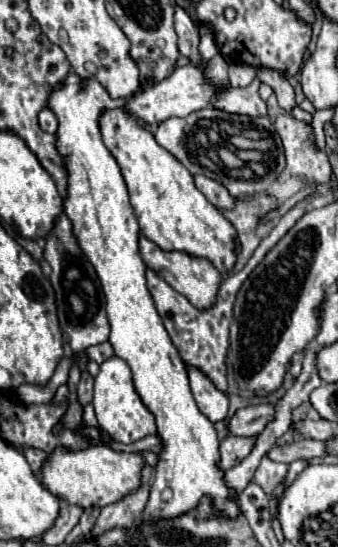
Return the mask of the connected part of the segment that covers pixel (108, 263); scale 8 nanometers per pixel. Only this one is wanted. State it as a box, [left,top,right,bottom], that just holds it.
[48,73,238,521]

